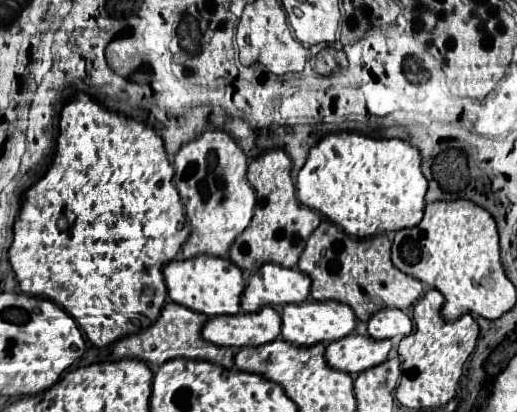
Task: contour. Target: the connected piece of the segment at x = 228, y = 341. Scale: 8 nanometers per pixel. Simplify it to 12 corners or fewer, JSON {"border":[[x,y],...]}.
{"border":[[280,313],[210,317],[206,341],[220,347],[256,347],[280,333]]}

